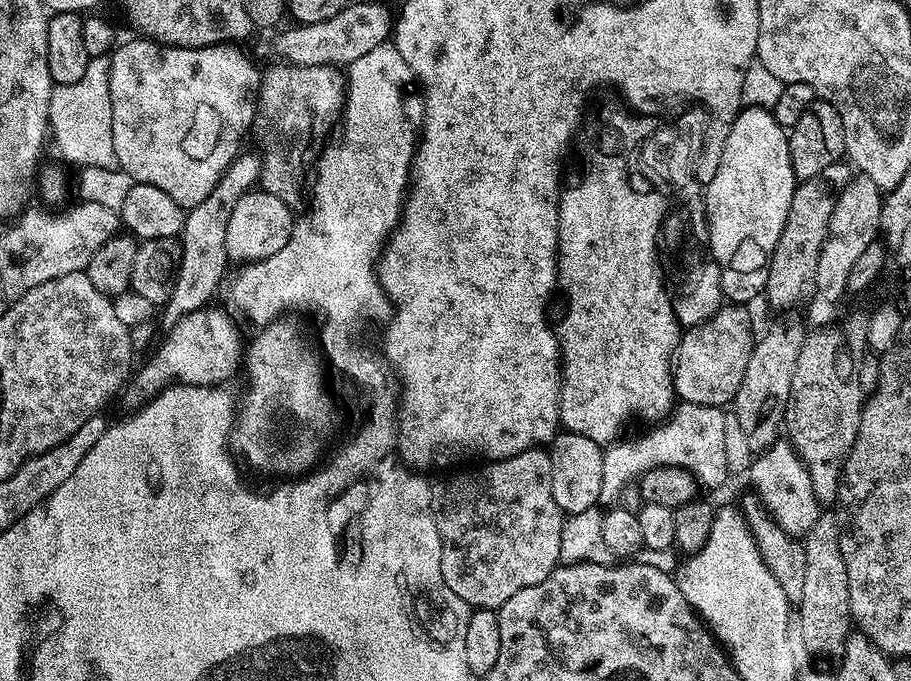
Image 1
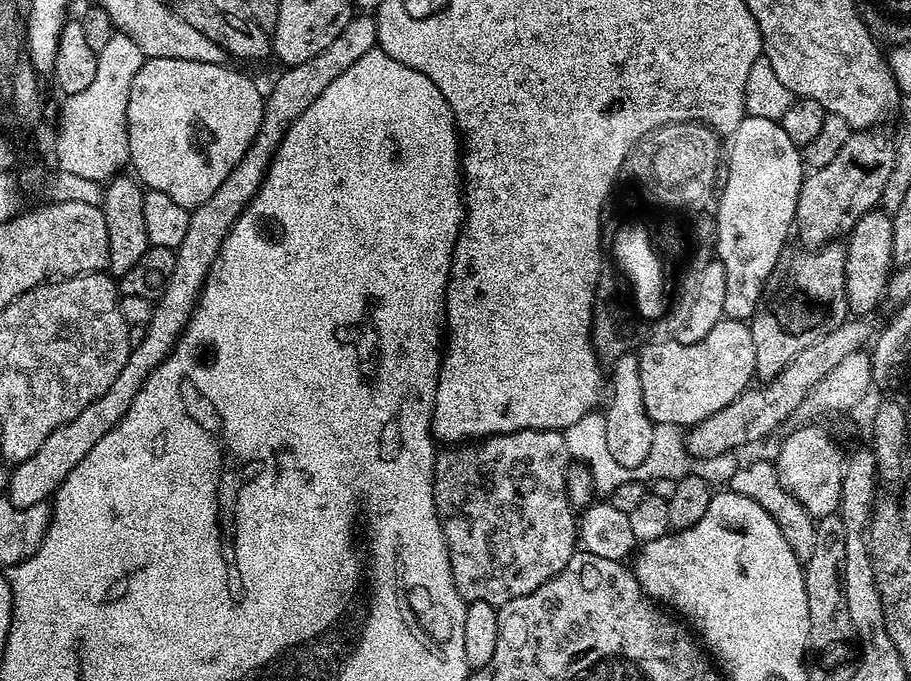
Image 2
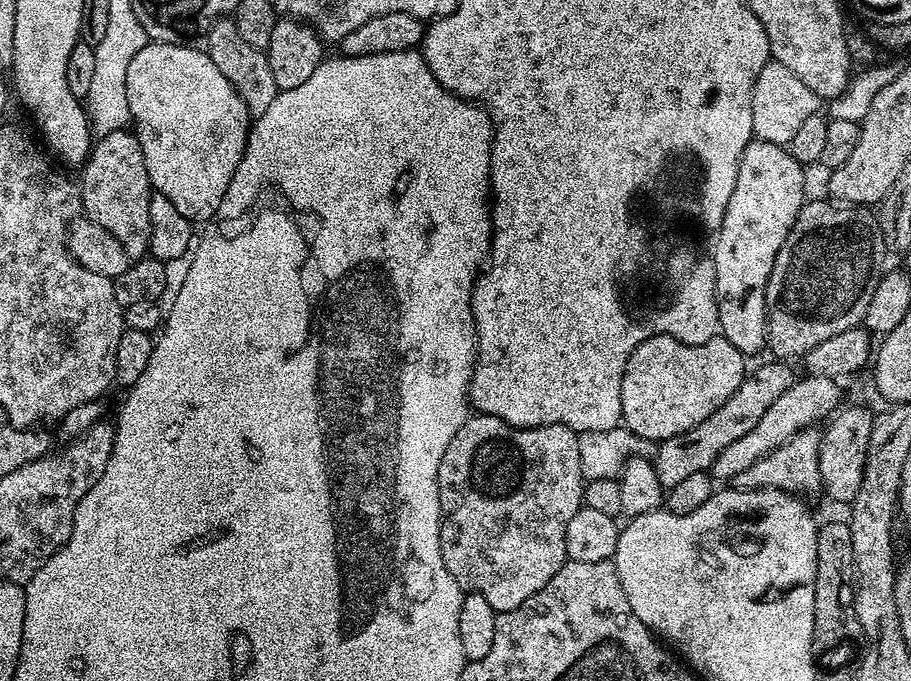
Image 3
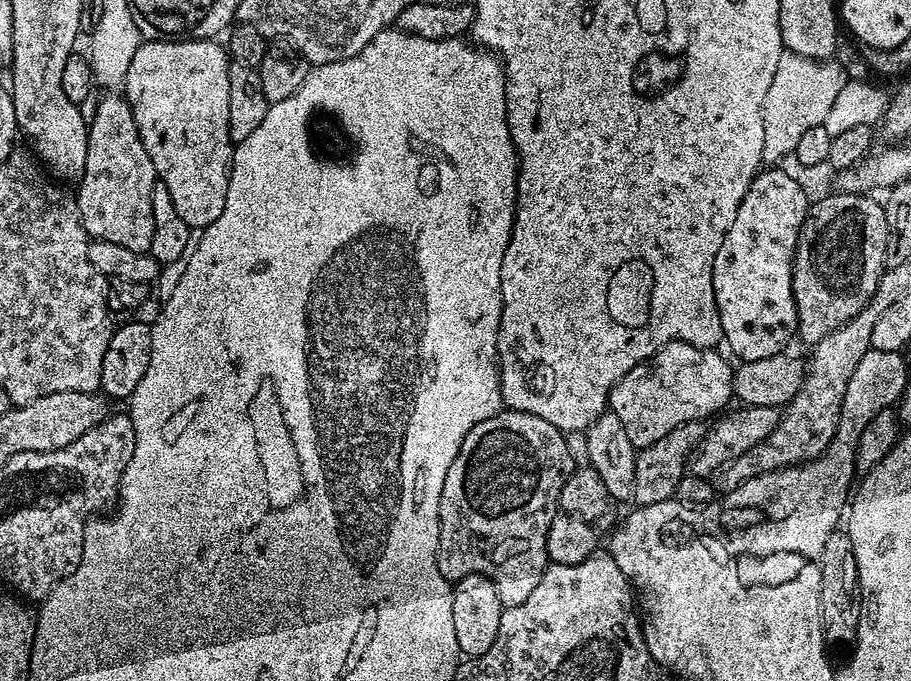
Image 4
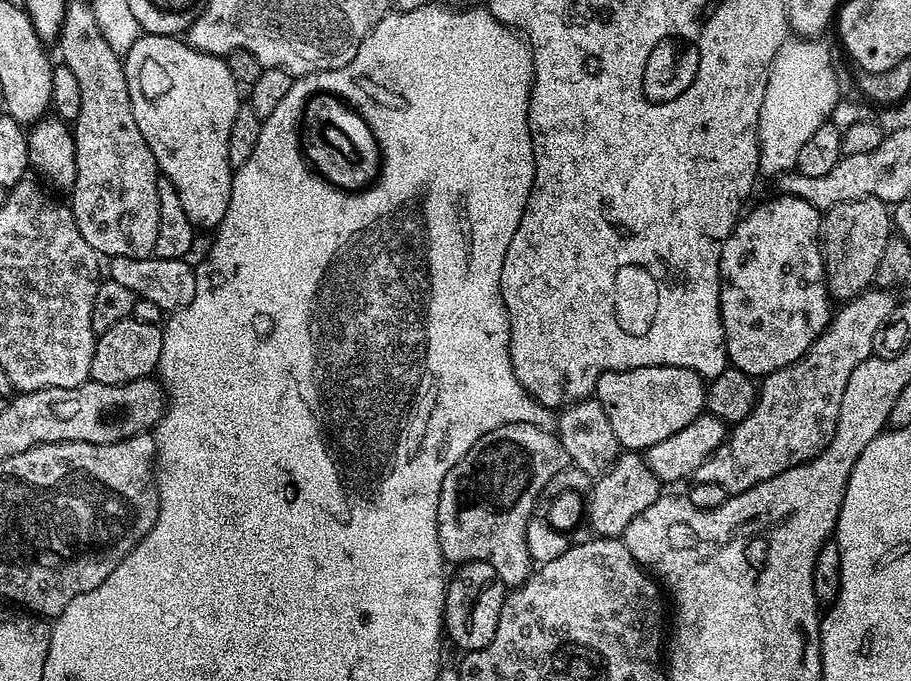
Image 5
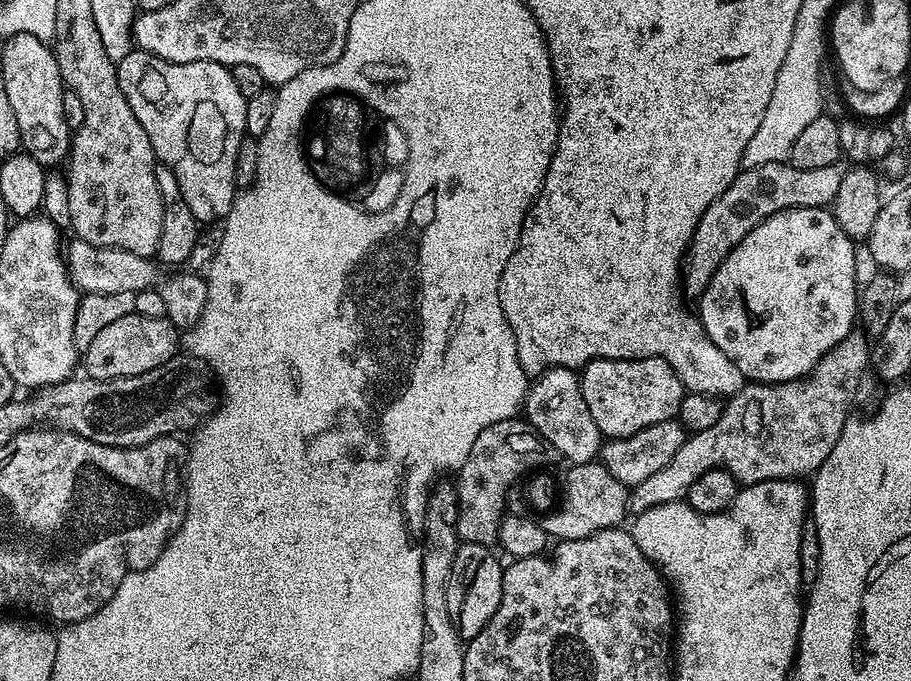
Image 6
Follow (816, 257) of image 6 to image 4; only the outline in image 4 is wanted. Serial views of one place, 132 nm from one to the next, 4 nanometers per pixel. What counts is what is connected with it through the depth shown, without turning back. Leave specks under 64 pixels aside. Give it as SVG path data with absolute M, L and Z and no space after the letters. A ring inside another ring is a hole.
M768 166L757 172L718 258L712 260L712 299L722 322L722 340L740 362L781 355L797 335L792 263L810 199L803 186L780 168Z

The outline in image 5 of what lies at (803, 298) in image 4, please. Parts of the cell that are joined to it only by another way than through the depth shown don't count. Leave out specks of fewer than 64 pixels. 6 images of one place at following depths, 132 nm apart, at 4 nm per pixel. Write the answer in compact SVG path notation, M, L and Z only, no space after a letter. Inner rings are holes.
M872 196L842 202L823 213L820 242L824 254L824 279L833 301L850 301L875 281L878 262L882 262L882 250L886 250L893 236L894 220L889 205Z

